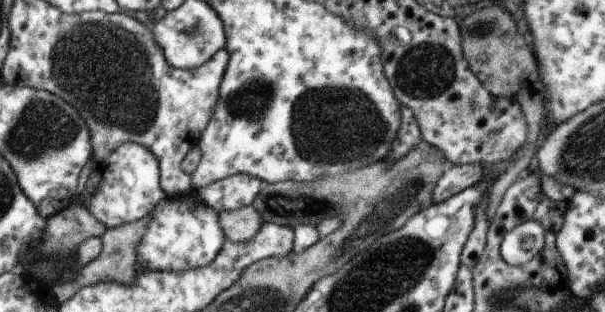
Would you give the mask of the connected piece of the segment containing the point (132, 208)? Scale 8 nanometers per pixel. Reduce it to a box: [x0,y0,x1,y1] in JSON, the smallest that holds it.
[79,142,167,228]

